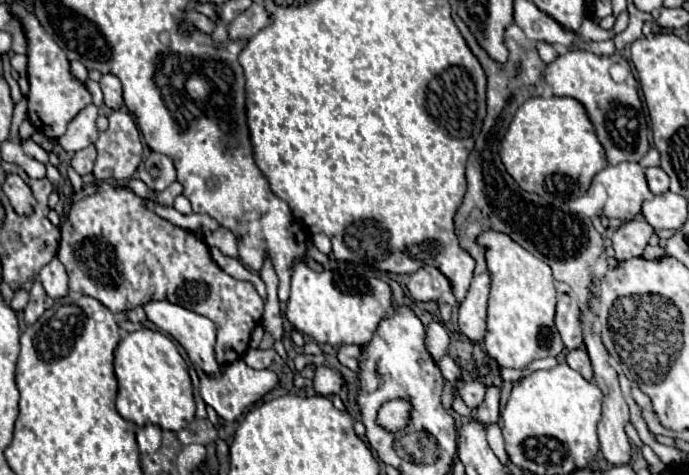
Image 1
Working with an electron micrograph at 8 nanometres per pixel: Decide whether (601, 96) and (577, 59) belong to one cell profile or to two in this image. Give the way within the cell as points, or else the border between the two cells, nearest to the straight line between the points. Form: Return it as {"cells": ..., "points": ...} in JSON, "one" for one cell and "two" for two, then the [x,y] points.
{"cells":"one","points":[[609,89],[593,77]]}

